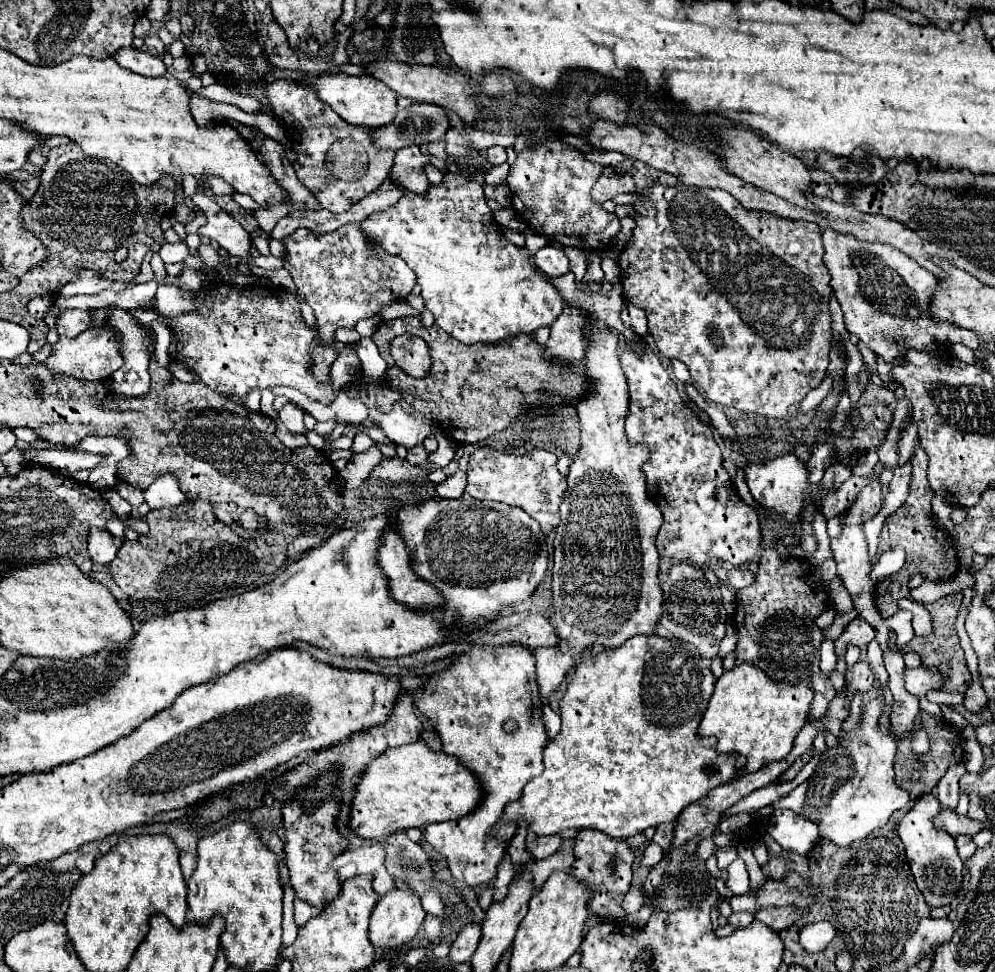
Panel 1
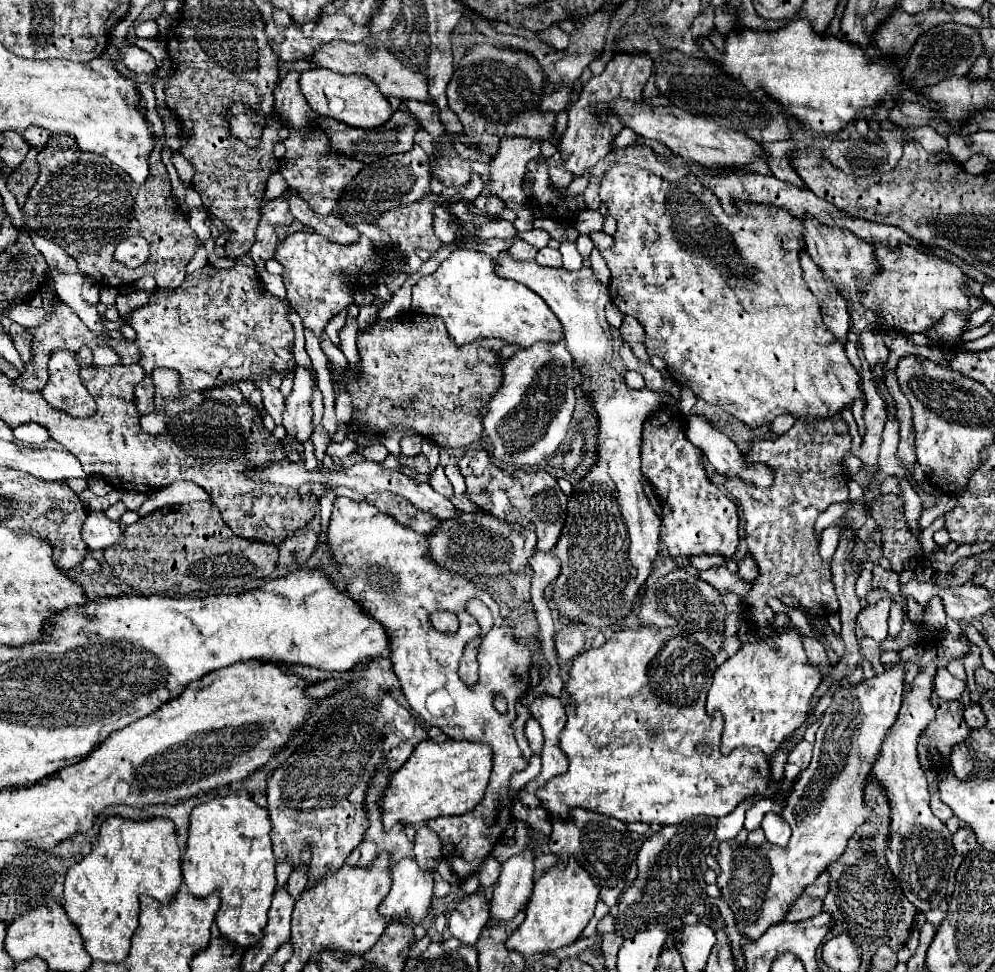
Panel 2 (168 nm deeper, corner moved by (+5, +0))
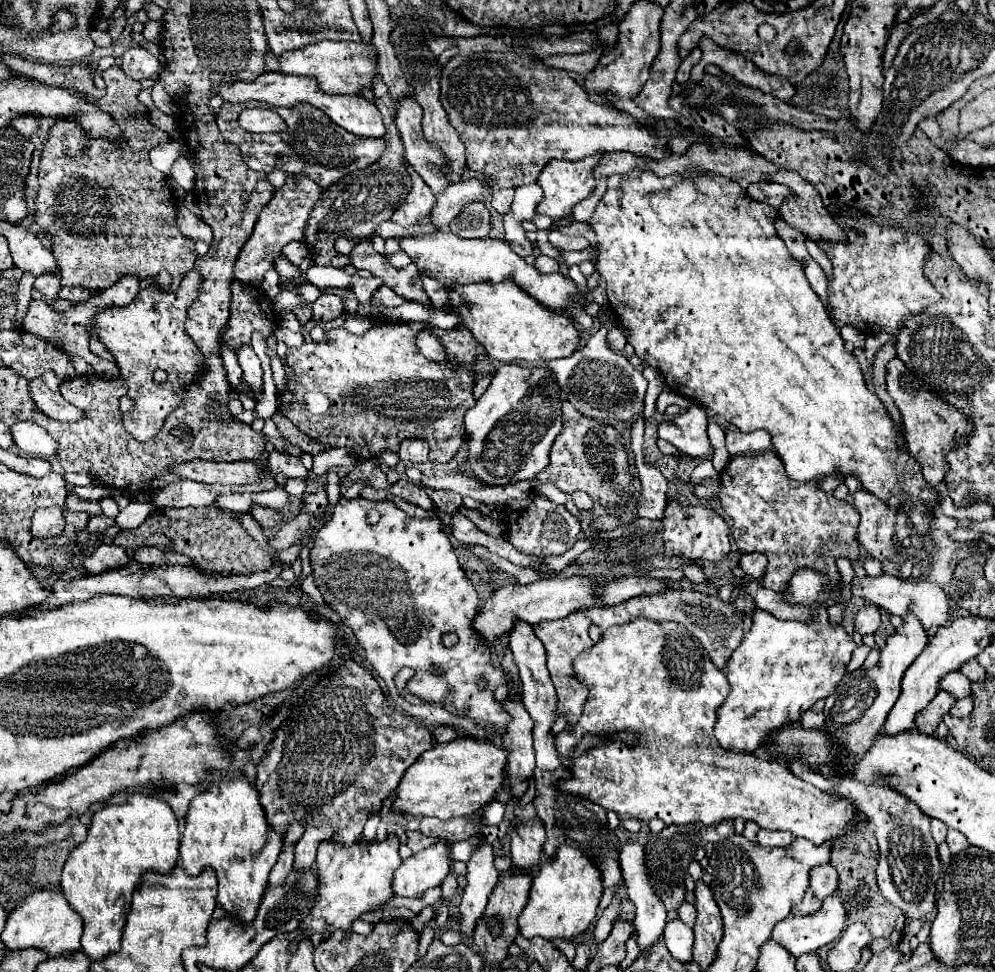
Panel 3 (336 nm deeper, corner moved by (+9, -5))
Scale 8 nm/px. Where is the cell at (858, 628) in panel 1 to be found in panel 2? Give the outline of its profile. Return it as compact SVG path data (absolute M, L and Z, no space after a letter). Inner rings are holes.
M883 598L877 604L869 604L867 608L863 608L857 616L857 626L875 642L883 642L887 638L887 616L891 602L891 598Z

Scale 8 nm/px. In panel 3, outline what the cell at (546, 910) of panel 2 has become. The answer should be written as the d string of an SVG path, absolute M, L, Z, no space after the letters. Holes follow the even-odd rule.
M561 845L555 859L541 865L541 871L533 879L529 903L519 917L519 931L523 937L543 939L573 939L589 929L597 915L597 905L603 895L601 871L593 867L591 859L585 859L581 851Z

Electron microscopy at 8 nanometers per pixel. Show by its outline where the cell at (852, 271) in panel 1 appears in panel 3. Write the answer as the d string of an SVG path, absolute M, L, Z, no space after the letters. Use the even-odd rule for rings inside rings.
M779 169L779 171L775 171L773 175L769 175L769 179L765 179L765 181L781 183L781 185L785 185L785 187L791 189L789 199L785 199L785 203L781 203L781 207L779 207L779 215L781 215L787 223L791 223L793 227L797 227L803 235L811 237L815 243L819 243L821 239L825 239L825 241L829 241L829 243L845 241L845 231L835 223L835 219L831 217L831 213L825 209L825 205L823 205L819 193L817 193L805 179L801 179L799 173L787 171L787 169Z

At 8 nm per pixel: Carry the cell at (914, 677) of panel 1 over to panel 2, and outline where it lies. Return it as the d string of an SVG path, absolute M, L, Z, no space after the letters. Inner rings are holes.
M947 668L937 670L937 674L933 678L933 694L937 698L957 700L963 690L965 690L965 684L959 678L955 678Z

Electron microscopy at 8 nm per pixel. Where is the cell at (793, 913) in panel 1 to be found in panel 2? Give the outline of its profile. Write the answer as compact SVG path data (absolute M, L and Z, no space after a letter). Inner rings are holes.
M801 896L797 898L797 902L793 902L795 906L789 908L789 914L785 916L785 922L797 922L797 920L807 920L807 918L813 918L815 914L819 914L823 908L821 908L821 900L817 898L809 898L809 896Z

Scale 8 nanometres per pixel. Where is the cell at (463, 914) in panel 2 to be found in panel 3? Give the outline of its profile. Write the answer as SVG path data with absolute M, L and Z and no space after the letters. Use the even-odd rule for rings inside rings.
M479 841L475 847L471 859L467 861L467 887L461 897L461 919L459 919L459 931L463 935L471 935L475 929L477 919L483 915L487 899L497 885L499 873L493 865L493 849L487 841Z

